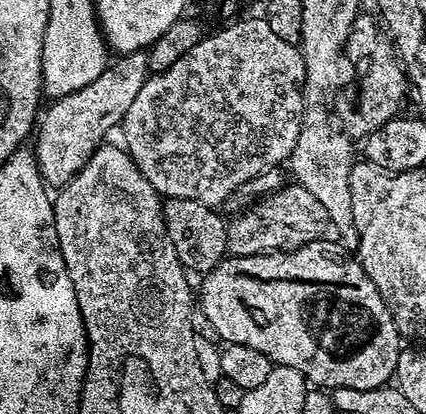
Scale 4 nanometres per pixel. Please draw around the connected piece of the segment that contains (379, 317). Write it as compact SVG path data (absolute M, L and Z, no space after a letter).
M338 241L310 242L304 246L298 246L295 250L281 250L278 252L266 252L264 254L240 254L228 256L222 262L218 262L209 273L202 275L203 287L198 287L197 302L205 316L209 318L222 341L227 344L245 344L245 348L257 348L257 352L265 352L269 360L276 366L288 366L296 369L304 375L306 381L315 388L326 388L328 391L337 388L377 388L386 386L395 377L397 360L401 351L401 335L381 292L369 280L369 276L363 271L363 265L348 251L344 250Z

